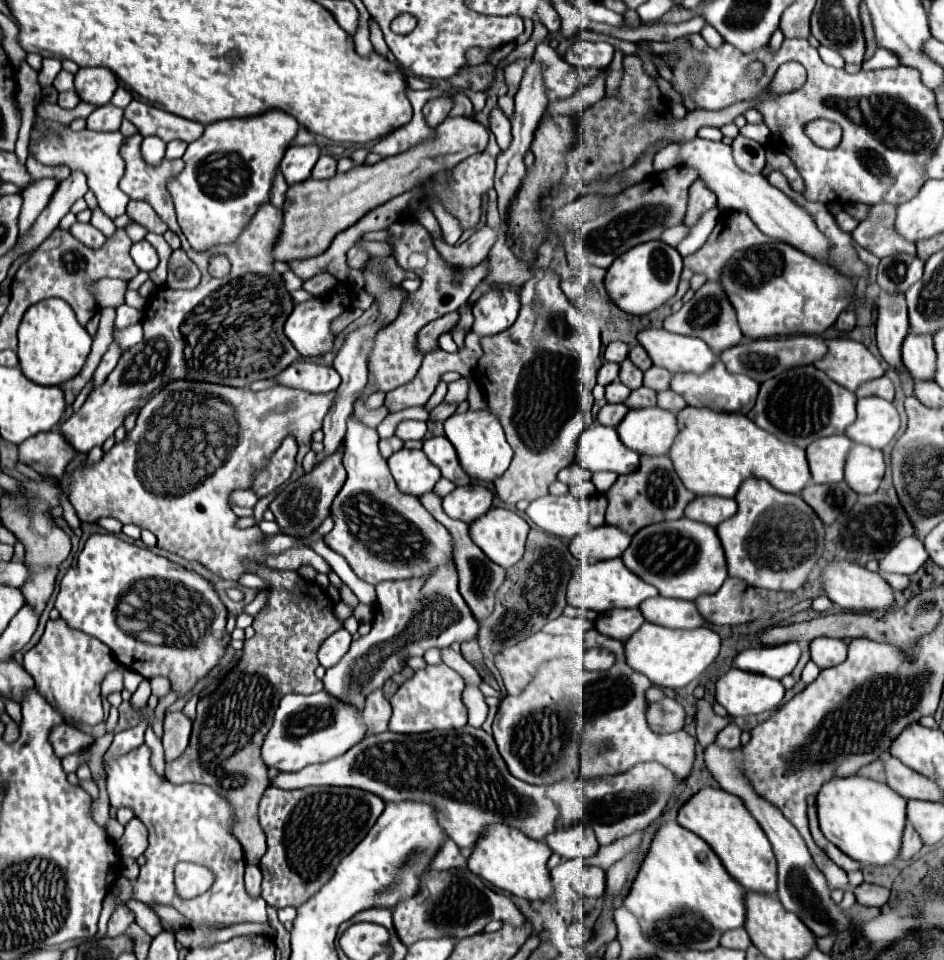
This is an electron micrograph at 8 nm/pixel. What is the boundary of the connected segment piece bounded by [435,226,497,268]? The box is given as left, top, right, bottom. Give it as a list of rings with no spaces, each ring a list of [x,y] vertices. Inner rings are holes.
[[[485,226],[485,228],[479,228],[465,242],[465,248],[449,246],[445,242],[435,244],[435,248],[449,266],[453,266],[453,268],[473,268],[473,266],[481,264],[483,258],[487,258],[495,238],[497,238],[497,230]]]

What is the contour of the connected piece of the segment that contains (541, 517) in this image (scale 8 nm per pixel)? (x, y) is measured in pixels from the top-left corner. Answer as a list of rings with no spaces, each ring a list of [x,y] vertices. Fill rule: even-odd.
[[[547,494],[543,498],[533,500],[525,512],[541,530],[555,534],[559,538],[573,540],[577,534],[589,528],[587,506],[571,494]]]

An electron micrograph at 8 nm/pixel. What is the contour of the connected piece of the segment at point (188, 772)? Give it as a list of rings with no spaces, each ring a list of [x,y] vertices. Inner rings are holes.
[[[245,562],[245,566],[269,582],[269,602],[255,616],[255,636],[245,640],[239,664],[211,696],[199,700],[191,742],[177,762],[167,764],[165,778],[173,784],[207,784],[223,796],[235,812],[231,832],[241,842],[245,862],[257,866],[267,850],[265,832],[257,822],[257,804],[269,786],[267,766],[259,756],[261,742],[285,694],[323,690],[323,682],[315,676],[315,668],[319,666],[317,650],[343,624],[335,618],[327,594],[317,584],[305,582],[297,572],[269,570],[253,562]]]

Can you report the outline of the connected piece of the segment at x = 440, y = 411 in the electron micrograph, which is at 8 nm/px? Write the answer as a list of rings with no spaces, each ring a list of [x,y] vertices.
[[[443,402],[443,404],[439,404],[439,406],[435,408],[435,420],[447,420],[449,416],[453,416],[453,414],[455,414],[457,406],[459,406],[457,402],[453,402],[453,404]]]

